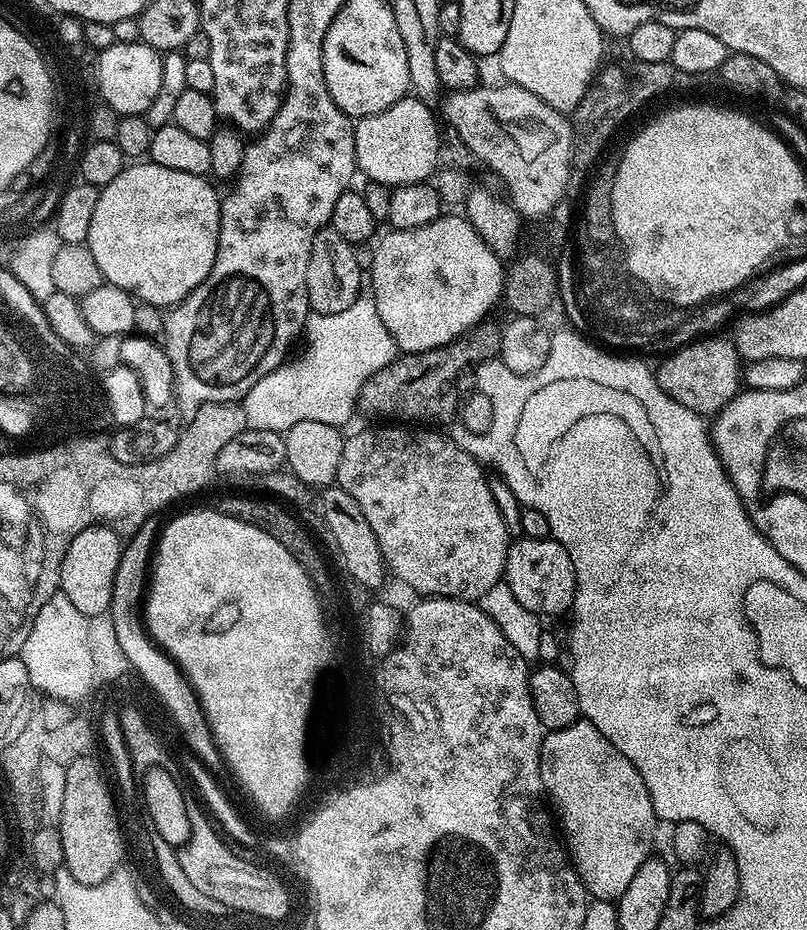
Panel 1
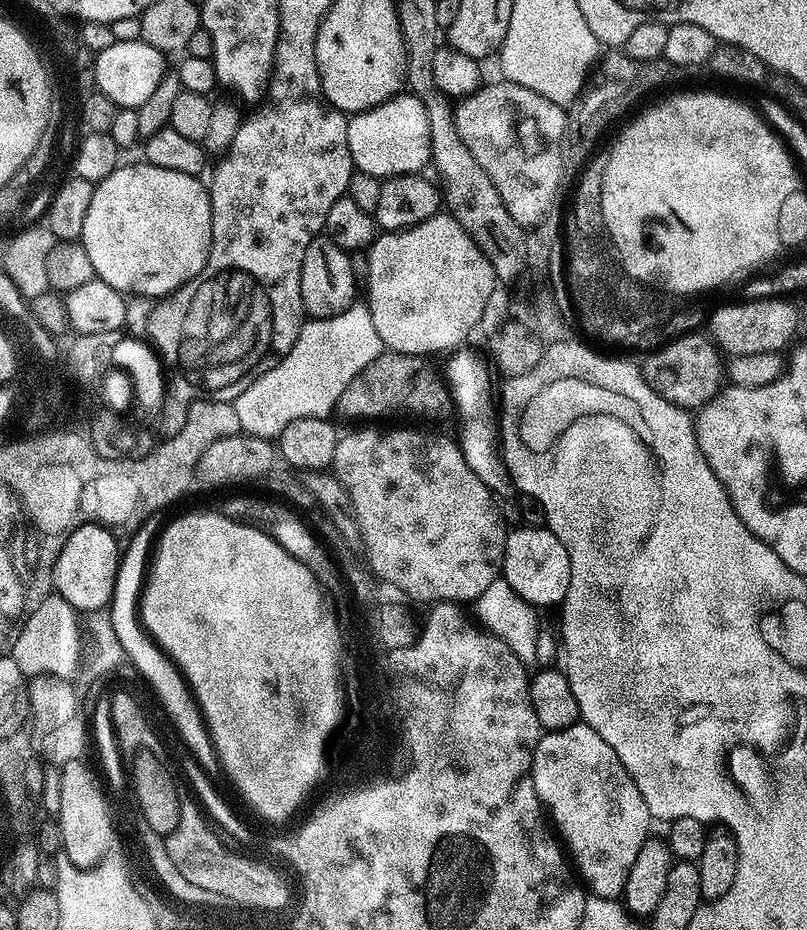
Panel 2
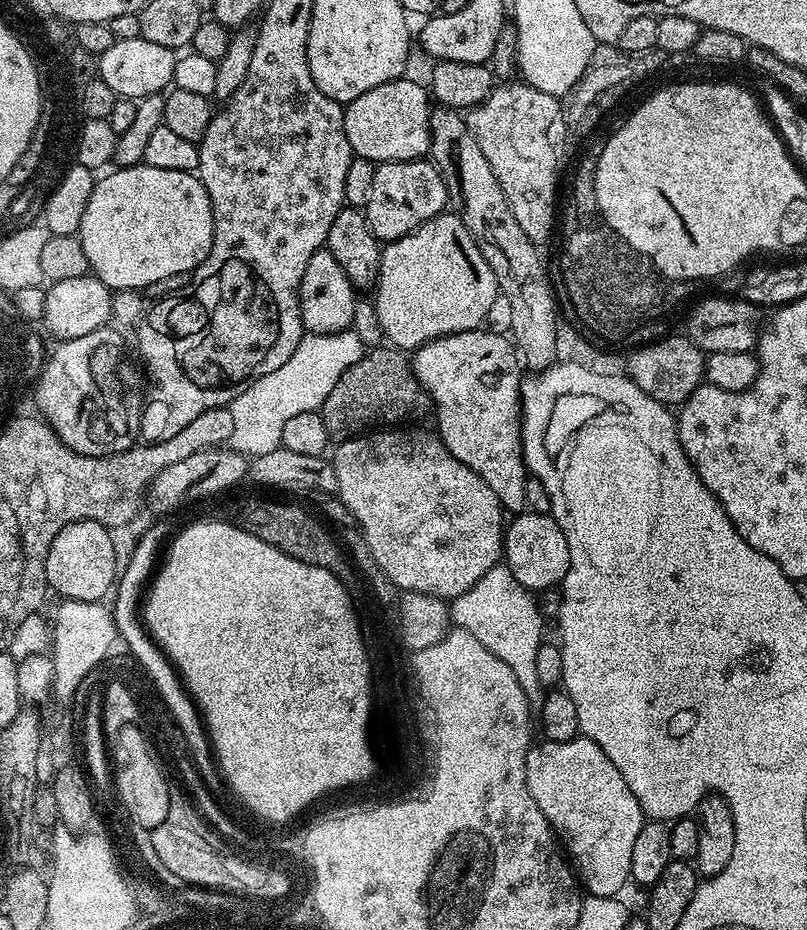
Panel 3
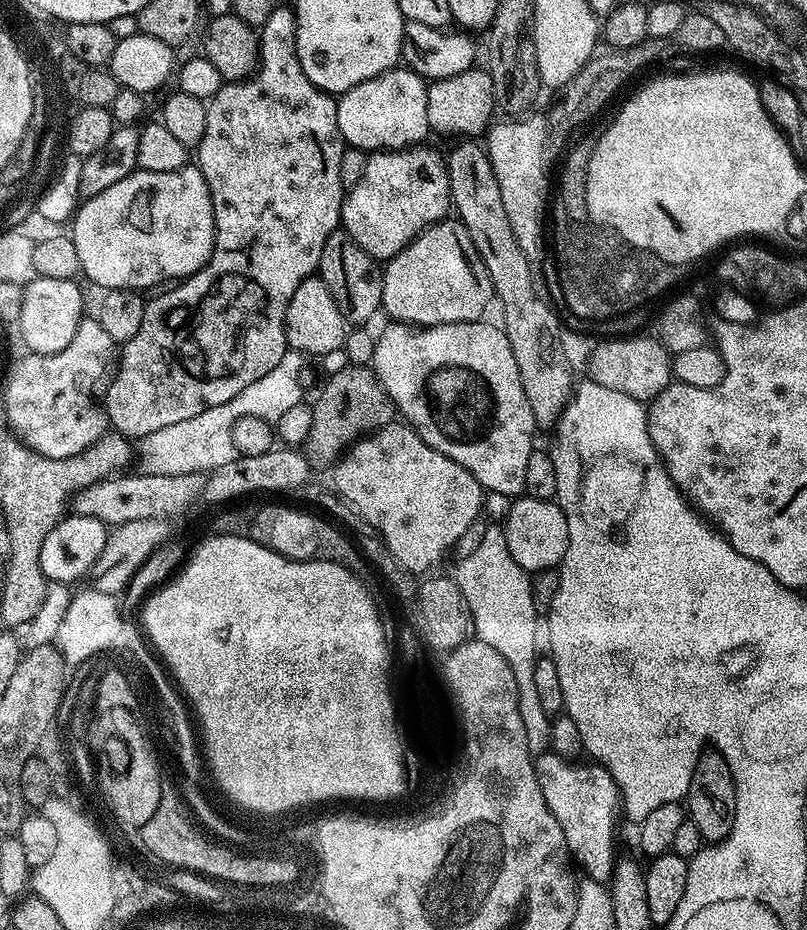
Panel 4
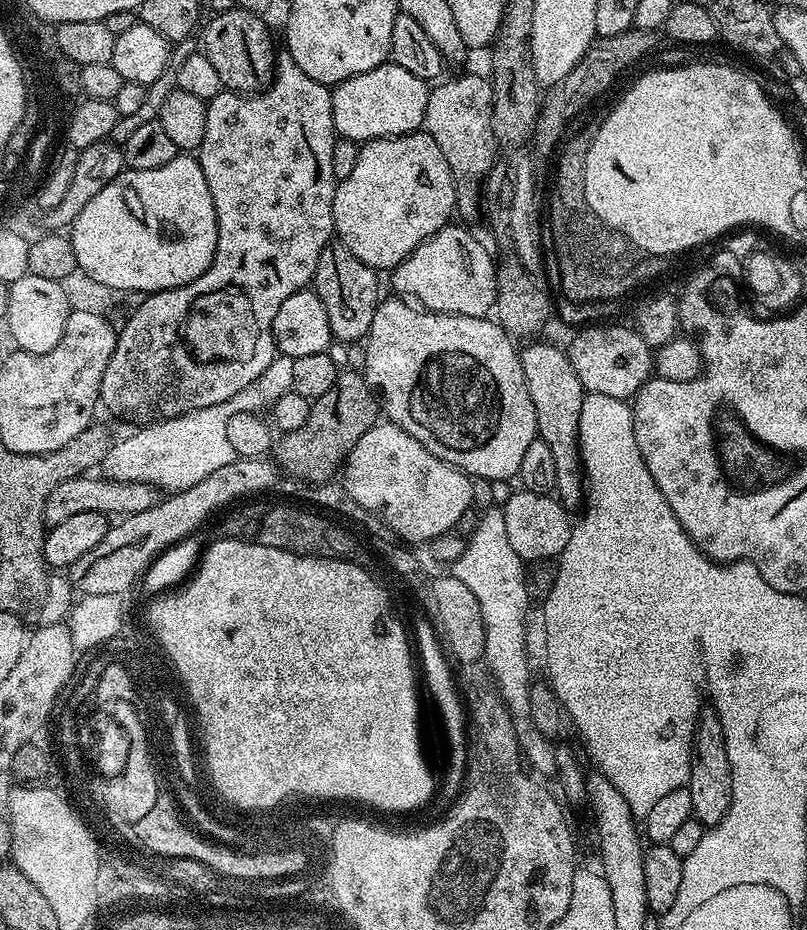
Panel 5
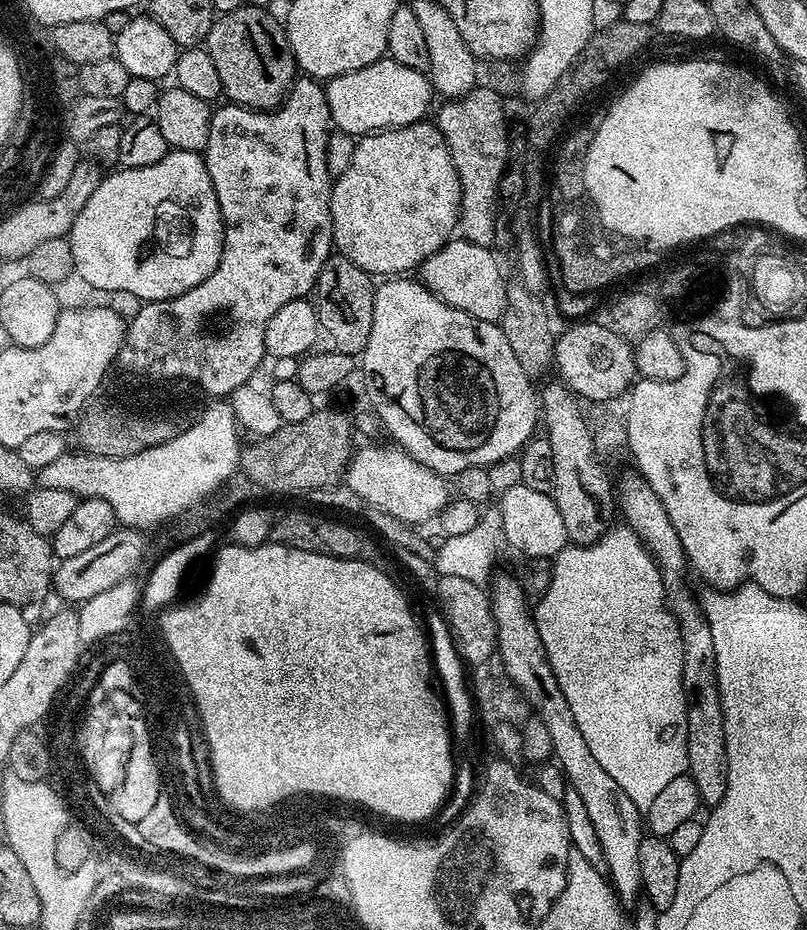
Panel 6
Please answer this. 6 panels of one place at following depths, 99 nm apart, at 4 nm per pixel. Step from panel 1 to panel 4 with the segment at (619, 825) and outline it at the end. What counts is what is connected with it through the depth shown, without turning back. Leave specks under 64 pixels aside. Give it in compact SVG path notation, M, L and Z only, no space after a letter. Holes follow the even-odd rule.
M545 750L535 757L536 777L538 786L542 790L542 798L546 798L546 806L550 814L562 826L562 834L566 838L568 855L577 865L584 867L583 875L589 880L601 882L611 881L612 872L616 869L618 853L616 853L616 815L619 817L622 812L622 801L620 790L616 787L614 778L595 762L588 764L576 764L575 759L559 756L557 752Z

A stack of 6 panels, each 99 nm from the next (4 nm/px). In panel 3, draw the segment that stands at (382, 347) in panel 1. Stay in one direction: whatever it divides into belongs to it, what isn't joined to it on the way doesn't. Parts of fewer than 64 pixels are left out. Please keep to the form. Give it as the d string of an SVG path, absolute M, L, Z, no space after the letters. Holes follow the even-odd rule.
M356 330L334 334L318 334L317 332L306 334L298 342L298 350L294 350L294 354L290 354L290 358L286 358L286 362L282 362L278 370L266 374L266 378L262 378L259 384L252 385L249 391L238 394L238 398L232 400L230 407L234 416L234 432L230 447L249 458L270 454L270 450L281 447L280 439L286 422L290 422L290 418L296 417L297 414L323 409L330 390L334 390L334 382L338 382L338 378L342 378L342 374L346 374L346 370L350 370L350 366L354 366L354 362L358 362L365 351L366 345L360 341Z

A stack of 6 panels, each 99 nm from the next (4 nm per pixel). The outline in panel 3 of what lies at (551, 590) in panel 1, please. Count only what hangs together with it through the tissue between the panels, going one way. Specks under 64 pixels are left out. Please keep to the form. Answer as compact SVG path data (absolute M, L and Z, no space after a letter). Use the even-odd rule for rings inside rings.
M525 510L513 515L504 530L502 556L514 578L533 594L555 584L556 587L563 585L566 570L570 570L570 546L566 546L566 534L562 534L558 522L547 512Z

